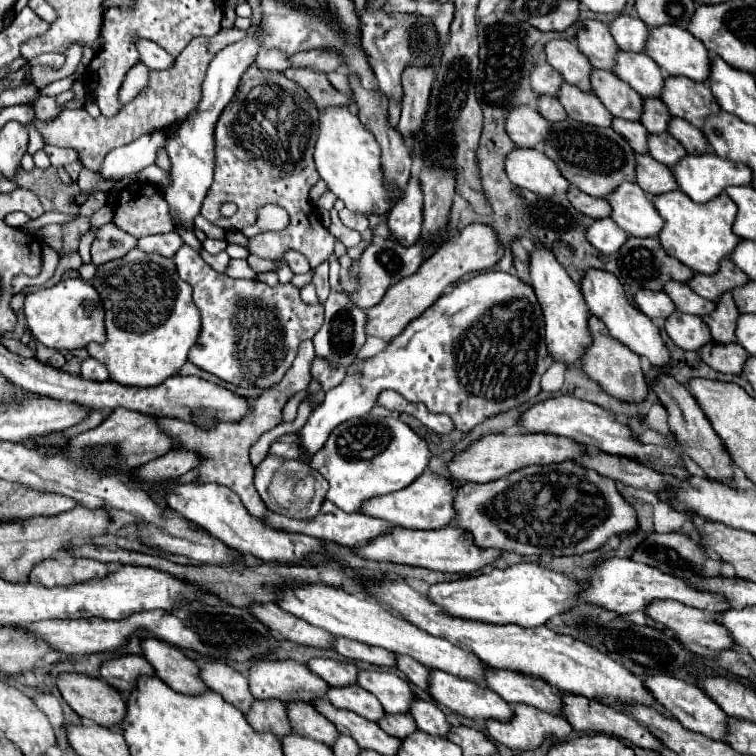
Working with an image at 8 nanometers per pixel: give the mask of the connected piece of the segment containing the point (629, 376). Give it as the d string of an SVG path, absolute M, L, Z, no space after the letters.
M590 317L588 325L590 325L592 337L594 337L594 343L592 343L592 347L586 349L586 355L580 361L582 371L586 371L586 375L602 387L602 391L606 391L608 395L612 395L624 403L644 401L648 395L648 383L640 369L640 357L634 351L630 351L626 345L622 345L620 341L610 337L606 325L598 317Z

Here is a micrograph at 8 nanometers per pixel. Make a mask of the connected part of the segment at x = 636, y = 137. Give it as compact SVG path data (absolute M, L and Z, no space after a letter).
M614 117L612 129L616 133L620 133L622 137L626 137L626 141L630 141L630 147L636 153L648 153L648 147L646 147L648 131L644 129L644 125L640 121L626 121L626 119L616 119Z

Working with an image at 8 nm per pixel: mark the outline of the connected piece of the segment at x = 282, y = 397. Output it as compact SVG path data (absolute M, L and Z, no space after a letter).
M302 341L298 355L294 359L294 365L290 371L286 371L286 377L282 377L282 381L278 385L272 385L268 389L264 389L262 395L258 397L248 397L248 405L250 405L250 413L248 417L244 417L242 421L222 421L218 425L214 425L212 429L202 429L198 425L190 425L188 421L178 421L178 419L162 419L160 427L172 435L178 437L182 441L182 449L192 449L196 453L200 453L206 461L200 463L198 471L198 483L220 483L230 487L234 493L238 493L238 497L242 499L244 507L254 515L254 517L262 517L264 515L264 505L262 499L258 495L258 491L254 489L254 467L250 465L248 459L248 449L260 439L262 433L274 429L276 425L282 423L282 409L286 405L286 401L296 395L298 391L306 389L312 375L310 375L310 365L314 361L314 345L312 341Z

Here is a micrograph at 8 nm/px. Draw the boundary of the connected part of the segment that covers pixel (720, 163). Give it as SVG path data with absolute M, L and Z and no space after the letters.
M688 153L670 171L678 183L678 189L682 193L686 193L694 203L706 203L712 197L720 195L730 185L750 185L750 181L752 181L752 171L746 165L732 163L732 161L722 159L714 153L704 153L704 155L690 155Z

